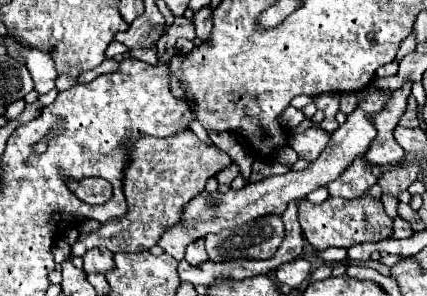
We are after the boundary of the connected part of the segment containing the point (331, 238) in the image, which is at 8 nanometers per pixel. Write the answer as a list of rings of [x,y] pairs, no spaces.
[[[364,194],[356,200],[344,200],[336,196],[328,196],[322,204],[312,204],[308,198],[298,200],[298,222],[302,226],[304,238],[312,240],[316,250],[326,248],[350,248],[360,242],[380,242],[390,236],[392,220],[386,216],[382,202],[372,200],[370,194]]]

